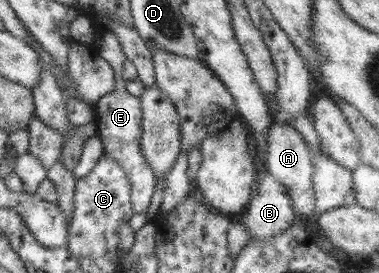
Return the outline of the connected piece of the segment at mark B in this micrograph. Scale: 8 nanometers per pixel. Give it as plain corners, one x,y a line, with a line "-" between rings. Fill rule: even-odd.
265,172
259,184
259,193
242,212
242,225
251,239
269,239
283,233
296,220
289,190
275,177

